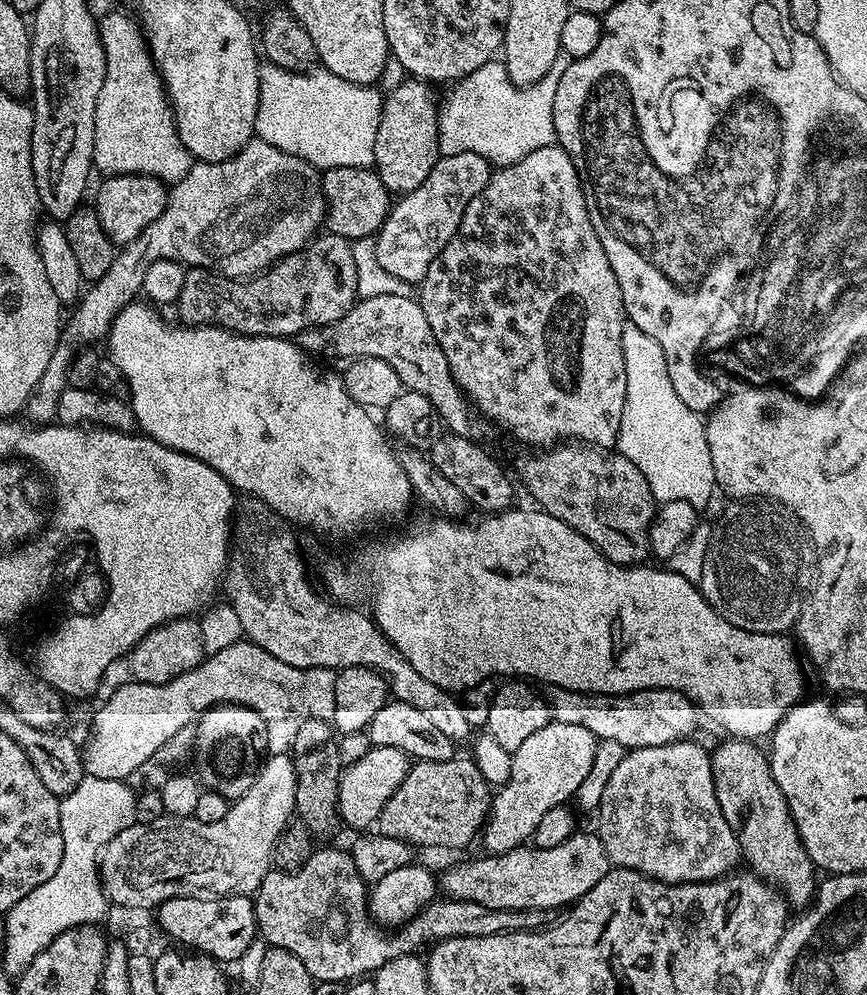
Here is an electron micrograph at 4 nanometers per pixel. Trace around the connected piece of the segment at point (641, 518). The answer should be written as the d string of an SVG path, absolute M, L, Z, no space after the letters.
M560 442L531 454L520 460L520 480L543 511L578 530L610 562L640 566L649 559L648 531L658 502L630 458L579 442Z

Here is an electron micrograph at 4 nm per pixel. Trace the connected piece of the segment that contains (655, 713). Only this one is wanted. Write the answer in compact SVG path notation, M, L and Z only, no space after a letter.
M552 688L549 693L546 699L552 720L586 726L597 741L618 742L626 750L687 740L696 728L698 709L695 703L669 688L647 688L641 692L625 692L622 696L575 692L565 688Z

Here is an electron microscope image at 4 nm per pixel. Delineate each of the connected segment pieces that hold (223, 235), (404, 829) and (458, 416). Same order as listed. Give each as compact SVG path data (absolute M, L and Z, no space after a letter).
M253 138L249 140L246 147L243 148L238 154L234 154L228 160L222 162L214 162L213 164L206 164L203 162L193 163L192 169L184 175L181 180L175 181L171 185L168 201L166 202L166 210L162 210L162 214L158 214L158 218L154 218L154 222L150 222L150 226L146 226L146 230L134 242L123 245L116 253L116 261L110 266L110 270L106 270L106 274L102 274L102 278L87 285L86 291L79 297L78 306L71 309L72 317L67 317L66 323L63 325L60 341L54 350L54 354L50 358L50 363L46 365L46 371L42 373L42 378L38 378L38 386L34 386L34 390L28 396L26 405L26 413L33 425L43 426L51 424L57 419L56 411L58 410L59 398L62 392L68 386L68 368L71 366L72 361L76 359L78 350L83 349L85 346L92 346L95 340L103 341L107 337L108 331L112 328L116 315L126 307L127 304L133 303L141 295L142 292L142 278L146 266L150 266L150 262L158 262L159 260L173 260L179 264L185 265L188 268L207 268L213 272L219 272L221 276L229 278L247 278L249 276L257 275L264 271L265 268L271 264L277 264L283 256L289 256L297 252L299 248L305 248L308 241L313 239L321 231L322 225L326 220L326 205L324 203L324 186L322 183L321 173L310 162L306 162L302 158L298 158L294 154L286 154L282 150L278 150L278 146L270 146L270 142Z
M460 754L446 762L417 760L409 767L402 786L394 790L390 802L382 806L382 814L376 819L374 828L386 838L398 838L409 846L428 843L432 848L464 848L472 839L481 835L492 811L493 789L482 778L482 770L467 755Z
M378 294L378 298L357 299L356 305L345 316L338 318L338 322L302 330L298 343L309 354L333 352L336 356L347 358L382 358L394 366L401 385L407 391L426 394L426 398L430 398L430 406L434 406L451 435L480 442L490 431L488 421L472 407L458 382L454 382L446 354L442 354L442 346L438 346L438 338L434 338L434 330L430 330L426 314L422 314L419 299L398 294Z

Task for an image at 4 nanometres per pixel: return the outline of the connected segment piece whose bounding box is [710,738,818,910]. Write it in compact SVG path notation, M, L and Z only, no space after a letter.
M724 738L716 749L711 749L718 804L726 822L730 822L730 830L734 830L734 838L738 838L743 863L771 884L793 909L803 910L816 895L818 869L802 846L790 806L786 806L782 790L778 790L765 749L760 746L750 740Z

